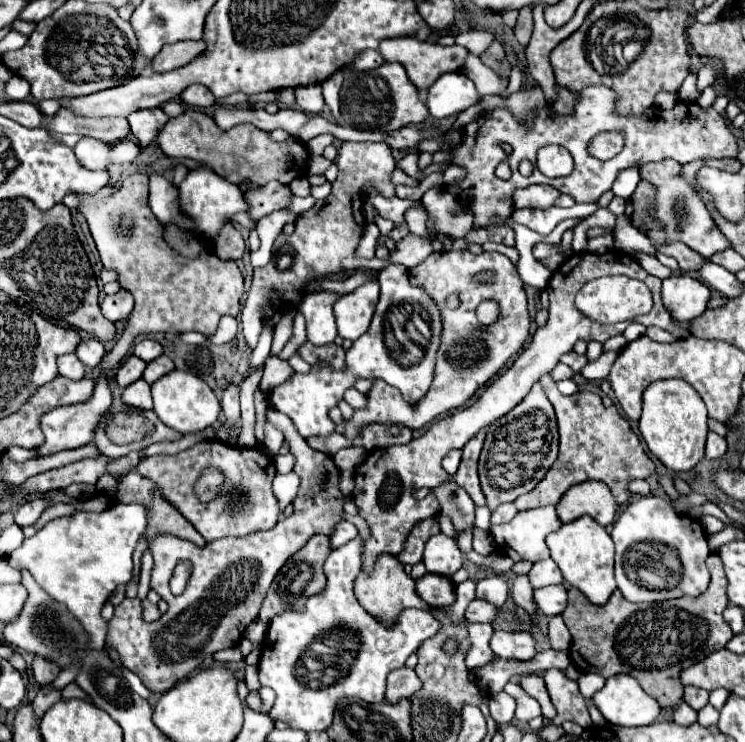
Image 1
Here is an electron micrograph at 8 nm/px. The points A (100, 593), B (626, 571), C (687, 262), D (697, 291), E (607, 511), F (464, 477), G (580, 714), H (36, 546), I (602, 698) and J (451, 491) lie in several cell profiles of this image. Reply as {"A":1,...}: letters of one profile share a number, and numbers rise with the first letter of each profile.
{"A":1,"B":2,"C":3,"D":4,"E":5,"F":6,"G":7,"H":1,"I":8,"J":9}

